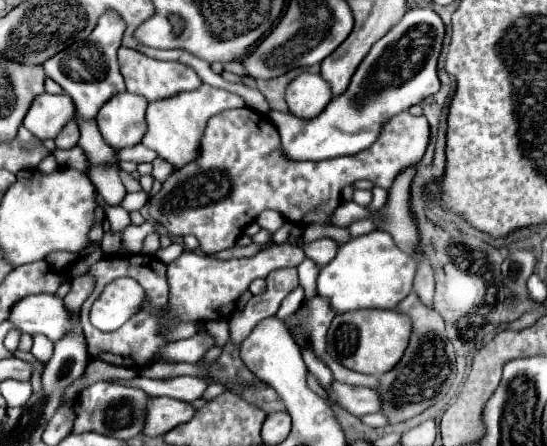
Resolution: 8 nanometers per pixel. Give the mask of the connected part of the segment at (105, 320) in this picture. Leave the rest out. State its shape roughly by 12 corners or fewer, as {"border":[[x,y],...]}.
{"border":[[117,279],[93,303],[91,324],[115,331],[143,307],[133,279]]}

